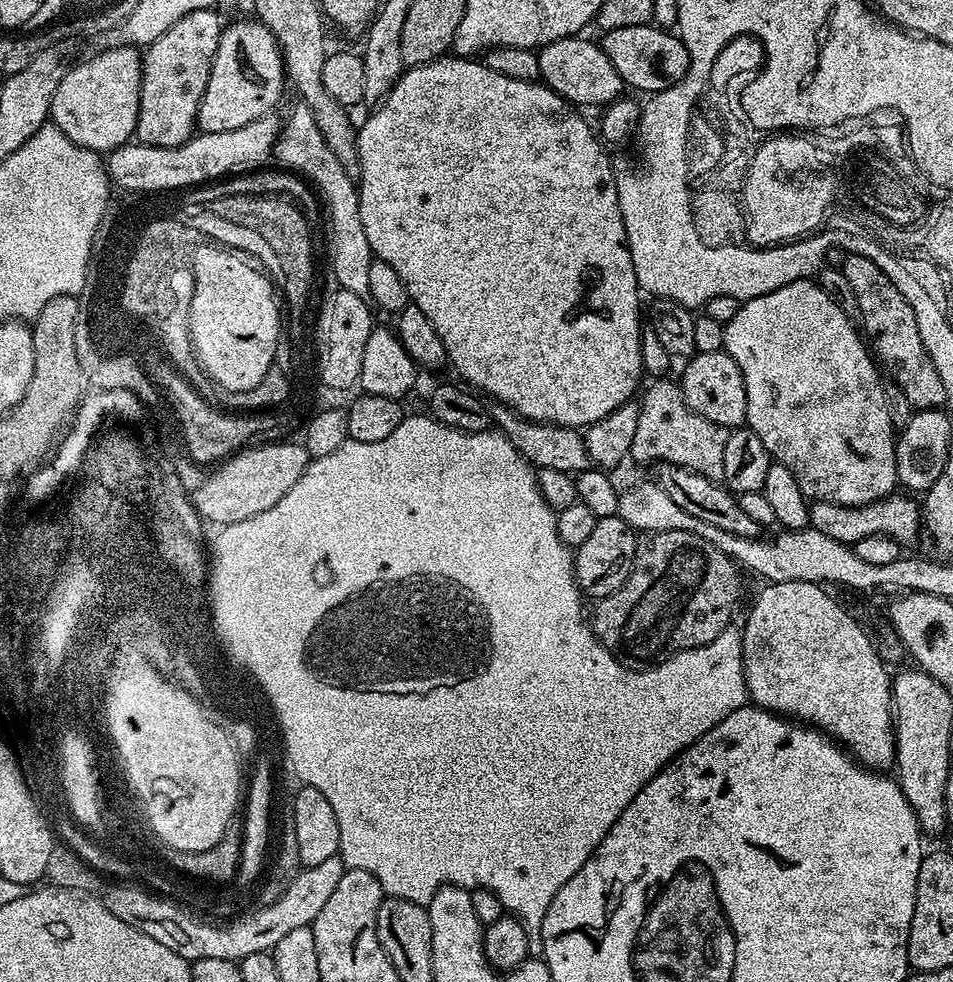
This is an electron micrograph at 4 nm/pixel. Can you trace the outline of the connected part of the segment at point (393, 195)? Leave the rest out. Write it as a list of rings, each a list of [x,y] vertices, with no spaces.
[[[445,54],[428,64],[409,67],[386,99],[379,101],[377,108],[380,109],[365,118],[364,125],[359,125],[356,134],[360,213],[362,226],[366,226],[366,242],[370,242],[375,259],[390,262],[390,266],[398,270],[402,282],[406,282],[409,301],[416,304],[418,310],[430,318],[430,326],[438,330],[438,338],[442,338],[448,355],[447,363],[450,368],[452,364],[453,370],[461,376],[459,379],[528,420],[577,430],[587,428],[606,418],[606,414],[618,406],[629,403],[641,387],[640,376],[645,375],[640,341],[642,292],[636,283],[622,210],[618,206],[616,172],[593,125],[591,128],[576,113],[579,111],[547,84],[506,78],[506,74],[490,70],[479,59],[455,54]]]

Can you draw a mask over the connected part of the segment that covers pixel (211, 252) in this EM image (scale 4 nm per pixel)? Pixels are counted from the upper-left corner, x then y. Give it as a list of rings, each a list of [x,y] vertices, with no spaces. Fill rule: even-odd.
[[[207,247],[201,256],[196,256],[196,262],[197,299],[196,304],[190,305],[189,330],[191,347],[196,347],[194,355],[215,384],[220,384],[226,390],[250,390],[258,386],[258,382],[262,382],[262,378],[267,375],[279,344],[281,305],[273,281],[259,267],[253,266],[235,251]]]

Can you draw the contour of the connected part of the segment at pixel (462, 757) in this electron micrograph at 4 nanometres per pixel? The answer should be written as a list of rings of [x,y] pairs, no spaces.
[[[405,415],[404,421],[395,428],[394,434],[382,438],[382,442],[358,442],[348,439],[345,444],[338,446],[338,450],[334,450],[334,454],[315,457],[302,474],[302,478],[298,478],[298,482],[290,486],[290,492],[282,497],[279,505],[270,506],[270,510],[262,510],[262,514],[254,514],[254,518],[223,525],[217,531],[220,533],[216,536],[216,545],[213,546],[212,552],[210,550],[210,579],[206,584],[206,592],[218,594],[218,598],[211,605],[218,612],[218,623],[221,624],[224,634],[232,636],[237,634],[236,632],[244,632],[242,651],[247,664],[266,681],[268,692],[276,699],[276,706],[284,706],[284,733],[292,736],[292,760],[297,760],[300,768],[300,773],[295,779],[301,785],[322,790],[326,802],[330,802],[334,809],[334,818],[338,818],[340,835],[338,855],[344,861],[345,869],[366,870],[374,874],[374,878],[378,878],[381,893],[423,906],[427,906],[436,891],[446,884],[469,890],[485,888],[500,899],[505,913],[517,916],[525,928],[538,930],[542,926],[542,918],[546,918],[550,902],[554,902],[554,894],[558,894],[558,890],[562,890],[562,886],[566,886],[566,882],[570,882],[570,878],[574,878],[574,874],[582,870],[582,866],[591,858],[602,838],[606,838],[610,826],[618,822],[622,810],[626,810],[626,806],[634,802],[634,798],[644,789],[646,782],[657,776],[678,753],[689,748],[698,738],[702,738],[706,730],[718,726],[718,722],[722,722],[726,714],[734,714],[734,710],[749,703],[750,697],[744,677],[744,638],[739,627],[730,626],[722,630],[722,634],[718,634],[714,642],[706,642],[706,646],[678,652],[660,664],[627,668],[614,654],[610,654],[610,650],[604,648],[604,643],[592,630],[589,613],[584,613],[586,600],[576,584],[576,572],[572,568],[573,553],[562,542],[562,538],[558,538],[556,513],[544,501],[538,490],[533,466],[499,430],[463,432],[433,420],[431,415],[423,415]]]

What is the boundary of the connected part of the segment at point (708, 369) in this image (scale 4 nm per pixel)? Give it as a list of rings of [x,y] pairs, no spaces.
[[[721,350],[714,353],[696,352],[685,364],[688,365],[685,366],[684,373],[678,376],[684,405],[725,430],[745,427],[746,382],[738,362],[734,362],[728,352]]]

